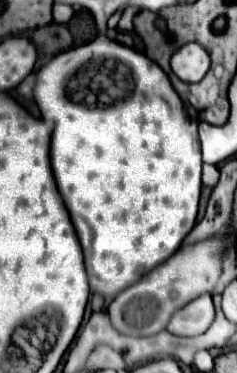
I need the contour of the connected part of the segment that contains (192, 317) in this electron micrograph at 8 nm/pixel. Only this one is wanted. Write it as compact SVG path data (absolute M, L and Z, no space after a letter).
M209 293L199 295L197 299L189 301L185 307L173 313L167 331L173 335L185 335L185 337L195 337L197 333L203 333L213 321L213 301Z

